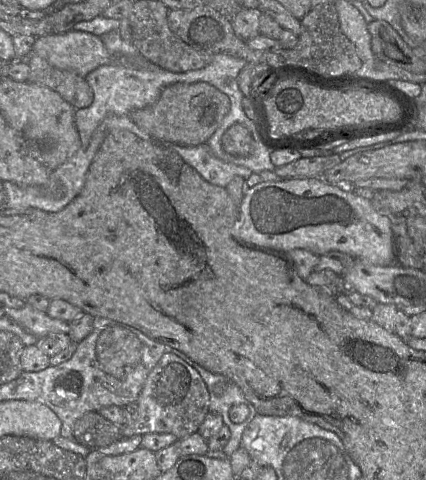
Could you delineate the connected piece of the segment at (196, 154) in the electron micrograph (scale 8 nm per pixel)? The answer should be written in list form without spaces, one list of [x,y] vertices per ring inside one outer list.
[[[163,143],[175,151],[201,177],[213,185],[226,187],[236,176],[245,180],[253,173],[244,166],[224,162],[211,152],[207,143],[196,146],[182,146],[174,143]]]

